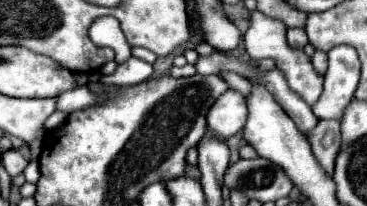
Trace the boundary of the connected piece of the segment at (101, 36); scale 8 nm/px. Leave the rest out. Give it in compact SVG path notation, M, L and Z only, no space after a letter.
M112 16L98 18L92 24L92 28L89 28L88 34L97 46L112 48L116 52L116 62L118 64L126 62L132 56L132 52L130 52L132 46L126 42L118 20L114 20Z

